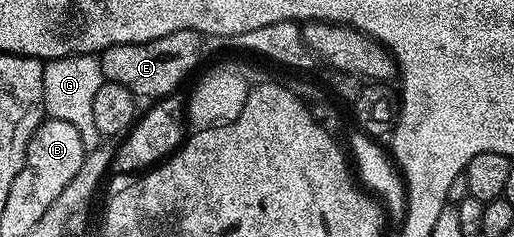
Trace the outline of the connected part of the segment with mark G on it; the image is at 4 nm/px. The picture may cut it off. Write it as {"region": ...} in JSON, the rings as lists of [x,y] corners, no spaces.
{"region":[[[68,55],[62,59],[51,59],[45,63],[43,73],[43,101],[48,118],[68,121],[79,129],[86,152],[102,146],[103,136],[95,129],[95,92],[103,85],[103,69],[97,55]]]}

